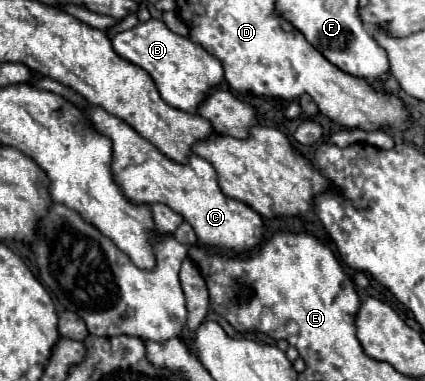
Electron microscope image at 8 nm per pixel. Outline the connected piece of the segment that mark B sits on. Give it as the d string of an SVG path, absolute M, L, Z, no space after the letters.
M150 18L148 22L138 24L132 30L116 34L112 46L124 60L144 68L152 76L156 86L160 82L160 96L164 98L164 102L178 110L196 114L206 96L214 88L224 84L224 68L220 60L210 56L210 52L206 52L200 44L194 44L192 40L168 30L162 20Z

